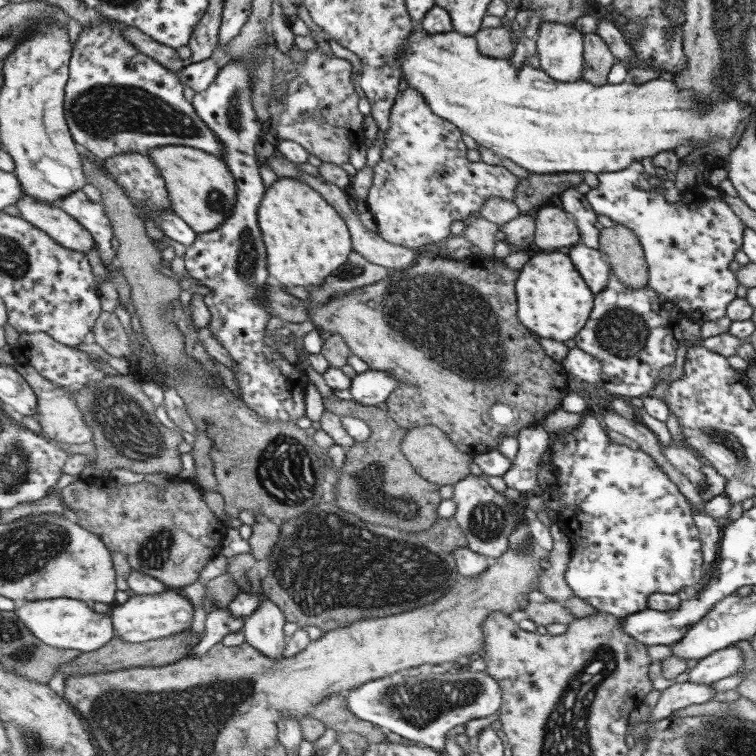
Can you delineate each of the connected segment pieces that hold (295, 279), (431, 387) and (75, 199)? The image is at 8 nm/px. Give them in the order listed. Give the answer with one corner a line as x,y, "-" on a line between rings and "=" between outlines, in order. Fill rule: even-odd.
277,178
267,186
258,214
269,252
270,275
285,288
303,286
313,296
354,251
353,236
345,218
322,193
299,179
=
469,255
463,260
449,260
441,257
431,258
420,257
419,262
415,265
411,265
406,269
395,270
390,269
390,274
383,280
377,282
377,284
371,284
368,287
359,288
353,290
351,293
345,294
345,296
339,296
339,298
333,298
329,300
327,304
319,306
319,308
311,308
309,310
309,320
311,320
316,328
319,328
325,335
339,334
349,347
351,347
352,354
362,358
370,368
373,370
381,370
381,372
393,372
395,378
401,380
401,385
395,389
395,392
391,393
391,397
387,402
388,414
394,419
396,423
402,425
407,429
413,429
417,427
435,427
442,429
458,446
462,452
481,455
495,450
499,447
499,444
504,440
505,426
497,424
491,420
491,408
499,402
503,404
509,404
509,402
519,402
521,410
519,410
519,422
513,426
513,437
517,437
519,430
523,428
533,427
537,424
542,424
549,414
555,413
562,408
563,398
567,396
569,392
569,382
567,381
568,372
563,367
562,362
556,362
545,354
543,346
539,344
538,337
528,329
525,324
520,320
518,316
518,294
516,292
516,274
517,268
508,268
503,265
503,262
499,263
495,258
483,257
482,255
-
435,316
439,316
441,320
445,320
449,326
439,326
439,322
435,322
=
78,193
70,194
67,198
59,200
56,205
74,216
96,238
100,254
106,257
102,262
107,265
116,262
115,259
108,257
115,253
111,246
111,238
115,236
115,233
111,218
107,216
102,202
98,204
98,202
92,201
87,194

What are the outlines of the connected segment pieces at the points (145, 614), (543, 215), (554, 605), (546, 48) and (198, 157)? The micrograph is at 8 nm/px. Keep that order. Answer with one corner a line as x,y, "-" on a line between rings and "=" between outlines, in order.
168,588
161,594
137,595
123,604
117,605
111,612
115,623
115,638
130,643
145,643
178,635
193,626
195,606
179,589
=
546,204
537,210
535,221
537,221
537,228
534,236
534,244
540,250
562,250
564,246
572,248
581,243
582,236
578,224
575,222
575,219
562,208
=
553,599
541,603
529,603
521,611
519,616
525,616
537,626
548,627
551,624
571,624
577,620
577,616
573,616
573,612
565,607
564,603
557,602
=
542,22
536,50
541,69
561,82
577,82
585,75
584,40
575,27
=
191,145
159,147
147,153
154,157
167,181
173,212
183,217
193,230
209,233
232,217
238,204
238,181
226,160

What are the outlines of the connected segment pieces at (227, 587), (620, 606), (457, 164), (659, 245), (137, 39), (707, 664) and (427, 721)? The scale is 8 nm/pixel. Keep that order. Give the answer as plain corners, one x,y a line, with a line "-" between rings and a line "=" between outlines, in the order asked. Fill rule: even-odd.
227,572
208,580
204,585
205,595
201,605
207,615
215,607
221,607
221,609
229,607
240,593
237,581
=
587,415
584,418
582,426
576,430
568,431
553,441
550,463
553,465
556,483
550,486
551,489
557,490
559,494
559,510
557,510
558,520
566,529
573,546
573,557
567,568
567,584
575,591
575,596
581,598
587,604
590,604
594,610
601,613
607,613
622,619
627,615
642,611
649,608
649,596
653,593
676,594
685,586
692,587
693,584
703,581
703,558
700,550
700,541
698,538
698,530
695,526
691,508
686,498
677,490
675,484
668,480
668,477
656,466
653,460
647,454
644,454
639,449
631,450
627,446
612,444
605,435
606,429
601,424
600,418
=
407,87
404,94
397,98
394,104
394,110
391,111
391,127
385,131
385,136
387,136
387,147
383,147
383,159
381,159
381,162
374,166
375,178
366,202
368,204
368,212
372,213
377,222
375,230
383,239
387,240
387,242
391,242
391,244
409,248
419,248
419,246
425,244
443,242
443,239
446,239
452,234
451,226
453,222
457,222
457,220
468,222
469,216
479,214
489,198
499,196
499,198
505,198
511,201
515,200
515,192
517,192
519,178
515,176
513,172
509,172
505,166
490,165
483,160
471,162
471,160
467,158
467,146
465,146
465,142
463,142
461,129
457,124
453,124
451,121
445,120
445,118
435,113
429,102
423,97
423,92
419,92
417,88
=
637,162
621,171
601,172
596,175
597,186
586,193
590,208
599,213
599,216
607,216
612,222
617,222
637,234
651,269
649,288
678,306
683,318
701,324
725,317
727,305
736,297
735,290
738,286
734,273
727,266
733,260
733,254
740,249
743,228
746,226
723,201
723,193
718,188
711,187
705,180
689,188
693,194
691,202
679,200
669,204
663,197
663,191
648,192
634,186
637,178
641,178
642,170
641,163
=
125,25
123,36
127,36
127,40
131,40
139,50
146,53
147,56
150,56
153,60
165,65
167,69
170,69
174,73
180,74
185,68
185,64
183,64
183,60
179,58
176,49
161,44
157,42
157,40
153,40
153,38
137,27
=
729,645
715,650
697,661
695,666
687,670
687,682
692,684
712,684
720,678
733,676
743,664
743,655
739,647
=
405,669
377,680
371,679
365,684
360,684
358,688
349,690
345,696
349,708
361,720
379,725
386,732
394,732
409,741
423,741
427,746
445,751
447,734
455,726
499,712
499,708
503,706
504,691
501,683
493,679
493,675
489,675
487,671
457,670
451,673
433,674
423,670
417,676
409,676
409,670

